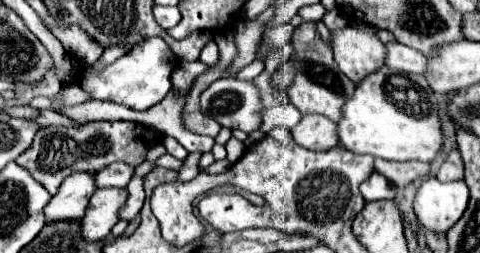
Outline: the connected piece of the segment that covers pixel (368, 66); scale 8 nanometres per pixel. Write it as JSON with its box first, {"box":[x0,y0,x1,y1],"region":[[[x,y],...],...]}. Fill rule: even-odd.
{"box":[331,26,383,84],"region":[[[345,26],[331,32],[331,50],[339,70],[355,84],[375,68],[383,66],[383,42],[365,26]]]}

